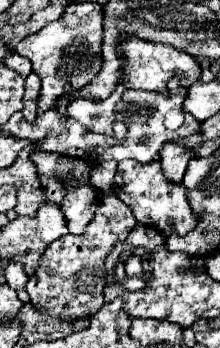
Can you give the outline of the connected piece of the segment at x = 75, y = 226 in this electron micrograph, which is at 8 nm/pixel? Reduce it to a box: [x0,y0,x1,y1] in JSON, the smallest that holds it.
[62,184,98,234]

